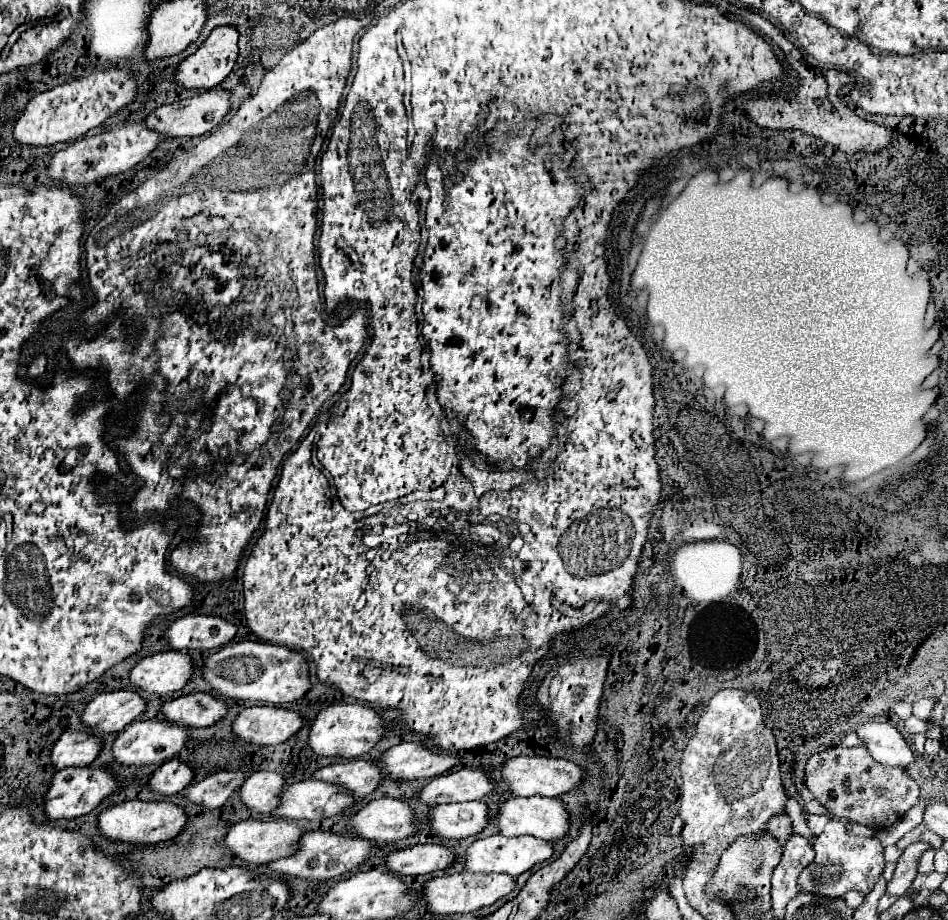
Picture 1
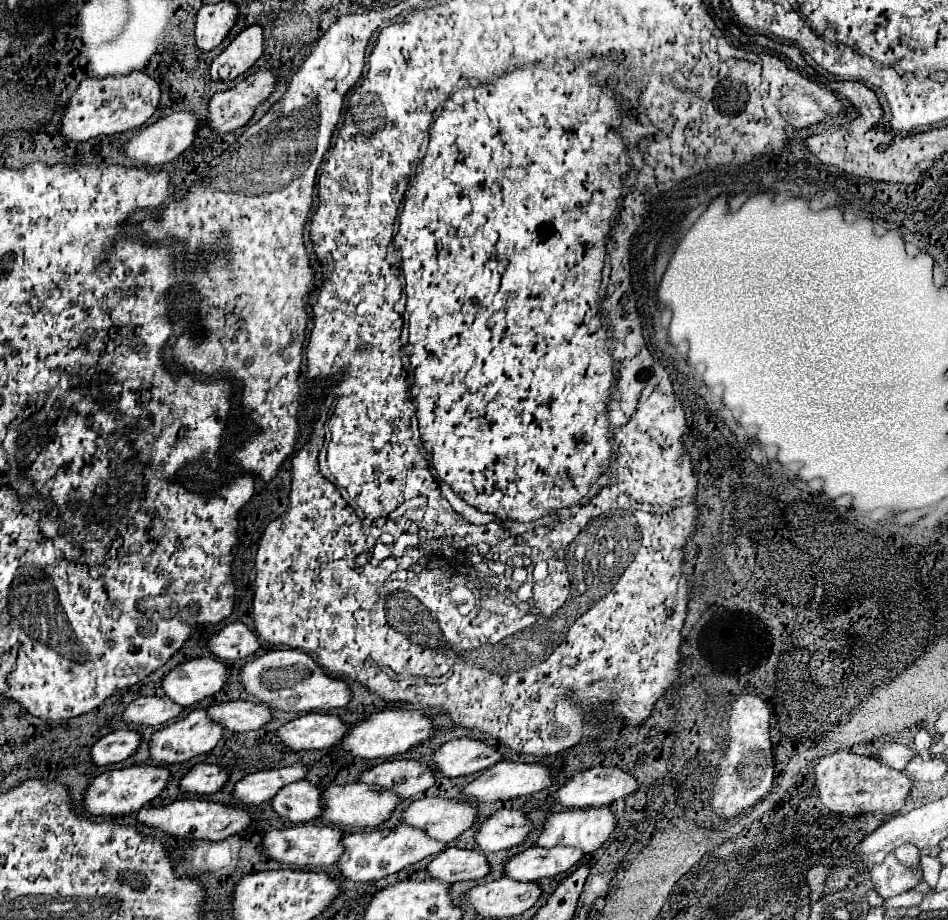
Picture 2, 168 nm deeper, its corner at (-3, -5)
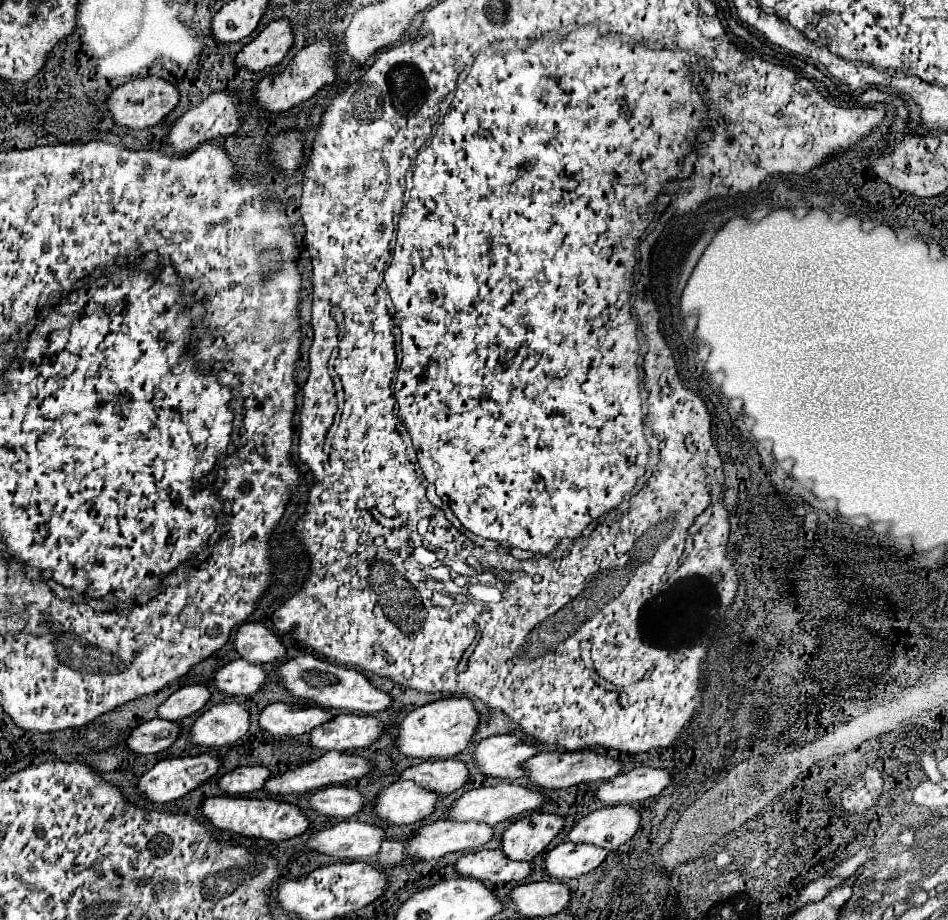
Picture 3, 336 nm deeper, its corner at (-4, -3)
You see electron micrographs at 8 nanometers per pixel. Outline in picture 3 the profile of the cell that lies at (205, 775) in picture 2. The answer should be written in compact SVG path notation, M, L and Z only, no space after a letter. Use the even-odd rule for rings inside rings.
M249 766L249 768L237 768L229 774L225 774L219 780L219 786L223 792L237 796L237 794L251 794L263 790L265 782L269 780L271 770L265 766Z

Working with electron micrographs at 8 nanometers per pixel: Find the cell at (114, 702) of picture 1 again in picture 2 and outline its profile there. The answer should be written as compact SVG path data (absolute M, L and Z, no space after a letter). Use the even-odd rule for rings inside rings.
M140 696L128 704L122 712L124 724L144 724L144 726L160 726L174 720L184 708L170 702L170 698L162 696Z

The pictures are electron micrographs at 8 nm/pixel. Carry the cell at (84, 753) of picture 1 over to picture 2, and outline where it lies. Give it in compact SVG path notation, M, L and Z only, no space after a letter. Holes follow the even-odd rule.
M116 730L102 736L90 746L90 760L96 766L108 766L126 760L140 742L140 734L134 730Z

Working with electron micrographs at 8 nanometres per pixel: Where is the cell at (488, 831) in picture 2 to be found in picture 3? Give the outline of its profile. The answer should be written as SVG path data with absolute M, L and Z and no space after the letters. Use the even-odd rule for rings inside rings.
M533 812L511 824L503 836L503 852L511 860L533 860L563 830L565 820L557 814Z

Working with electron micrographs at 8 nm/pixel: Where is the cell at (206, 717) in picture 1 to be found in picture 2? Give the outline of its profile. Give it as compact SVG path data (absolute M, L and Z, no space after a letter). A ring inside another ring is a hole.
M222 702L206 708L206 714L228 732L258 730L270 720L270 708L258 702Z

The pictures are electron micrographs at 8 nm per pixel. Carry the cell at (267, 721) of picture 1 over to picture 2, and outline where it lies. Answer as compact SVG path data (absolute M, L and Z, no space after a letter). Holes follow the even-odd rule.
M308 712L282 724L274 734L292 750L322 750L340 742L346 724L334 714Z

